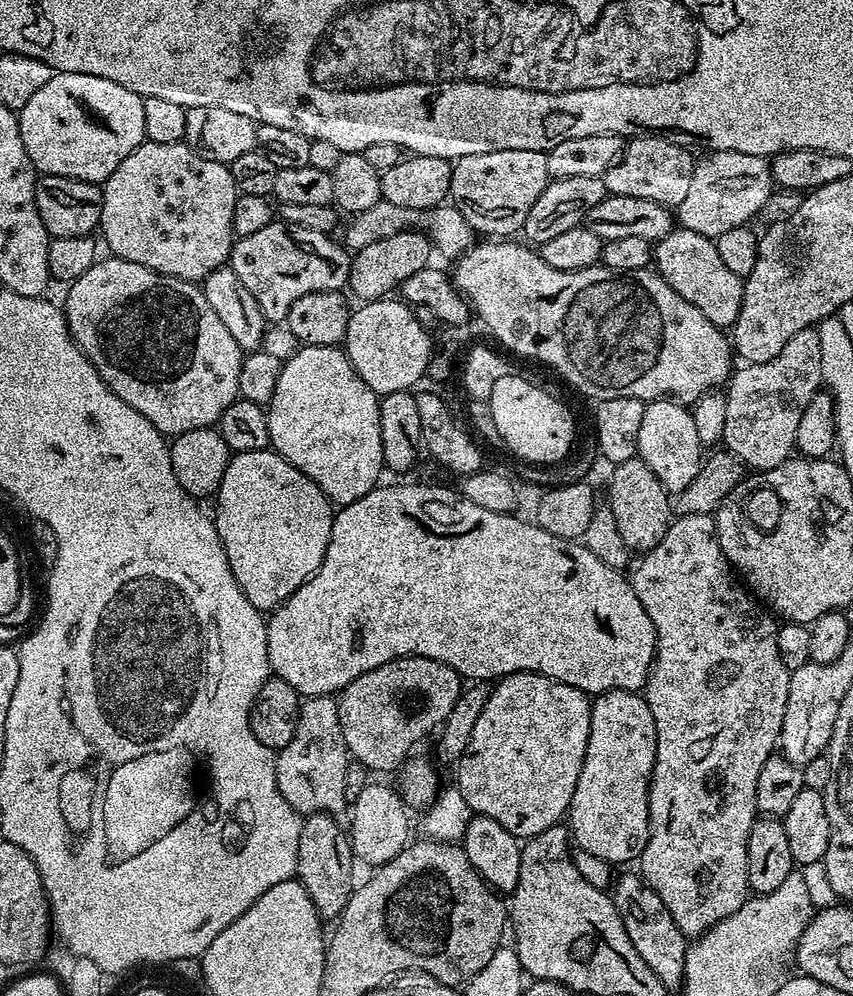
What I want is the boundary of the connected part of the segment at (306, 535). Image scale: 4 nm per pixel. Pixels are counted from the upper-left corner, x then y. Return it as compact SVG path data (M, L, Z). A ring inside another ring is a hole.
M274 450L237 452L229 459L220 487L214 493L216 533L224 547L230 570L246 598L261 610L275 610L320 568L330 542L333 505L302 470L290 466Z

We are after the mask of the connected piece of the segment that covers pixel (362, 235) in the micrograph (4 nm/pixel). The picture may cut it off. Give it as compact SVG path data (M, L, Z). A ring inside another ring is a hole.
M384 199L374 202L374 206L366 210L355 213L352 220L344 228L344 240L342 244L349 253L361 252L370 242L382 242L382 238L390 238L390 234L399 232L414 232L419 229L432 243L433 249L444 256L459 258L467 248L471 248L474 243L474 233L470 222L462 218L462 214L451 202L440 204L437 208L427 208L419 212L410 210L410 206L394 206L394 202L386 202Z

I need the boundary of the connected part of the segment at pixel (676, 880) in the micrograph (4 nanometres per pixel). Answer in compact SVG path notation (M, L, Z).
M706 513L677 515L669 523L662 542L658 542L658 546L643 553L639 560L640 565L636 569L635 567L631 569L630 579L634 594L638 594L638 602L642 602L646 614L650 614L650 622L654 622L656 635L656 656L648 672L648 681L642 689L644 700L650 706L650 714L654 714L656 753L652 781L648 784L648 841L638 861L638 872L652 887L654 894L662 898L678 930L682 930L684 936L695 938L701 936L703 932L710 931L718 922L722 922L722 918L730 918L730 914L734 914L734 910L741 908L750 898L746 874L746 850L752 824L758 818L756 811L758 773L762 771L762 766L766 766L766 762L777 751L780 743L782 718L786 714L786 698L790 694L790 670L786 662L782 662L782 654L778 654L776 633L778 624L773 613L761 607L745 591L741 581L734 575L734 569L724 557L724 551L716 537L716 521L711 515Z

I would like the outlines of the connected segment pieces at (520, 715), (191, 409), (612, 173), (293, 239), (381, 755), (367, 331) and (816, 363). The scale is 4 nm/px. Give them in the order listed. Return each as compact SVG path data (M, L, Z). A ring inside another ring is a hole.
M515 672L495 681L494 687L489 691L488 700L482 706L482 712L478 714L478 722L474 722L474 730L470 730L470 742L455 765L455 768L457 767L455 787L460 789L462 798L466 798L466 802L475 815L494 818L494 822L506 826L506 830L510 830L510 834L514 834L517 838L537 836L542 834L542 830L550 830L550 826L561 823L567 817L568 808L572 804L574 786L578 786L578 774L582 774L582 762L586 758L586 746L590 738L591 713L592 700L589 693L546 678L537 672Z
M119 258L97 259L86 274L82 274L78 279L71 281L68 297L62 303L62 311L68 321L69 333L76 345L91 364L98 365L101 378L107 384L108 389L120 400L127 402L138 414L142 414L157 428L165 437L175 438L190 430L199 428L211 428L219 421L220 416L240 396L240 387L237 384L237 374L240 372L240 362L242 359L242 349L234 338L230 338L226 326L218 319L218 314L210 310L210 302L206 302L203 291L191 280L179 280L173 276L163 276L138 262L121 260ZM100 316L116 316L108 324L108 329L100 336Z
M645 134L633 136L625 143L619 162L603 174L604 185L609 194L626 198L646 198L673 210L679 209L690 194L690 182L694 182L697 157L691 156L683 144L675 144L666 136Z
M276 218L263 230L239 237L233 243L230 267L254 296L265 321L287 321L290 306L298 298L315 292L334 292L347 285L350 256L332 239L329 233L306 230L306 226L286 224Z
M399 656L396 660L386 662L350 682L338 693L338 722L342 722L342 738L348 747L349 757L361 764L369 773L388 772L399 769L409 759L412 747L423 736L437 731L440 725L454 710L462 691L462 677L450 666L434 662L434 658L421 656Z
M400 298L369 300L359 307L348 317L342 347L362 382L366 382L377 397L415 389L415 384L425 379L432 357L433 337L429 329L414 318L411 307Z
M807 328L794 334L783 346L777 358L769 363L747 364L735 369L729 377L725 396L727 398L726 423L723 427L723 447L753 471L764 471L778 466L789 459L795 449L798 425L806 405L813 400L816 392L821 391L822 350L816 328Z

